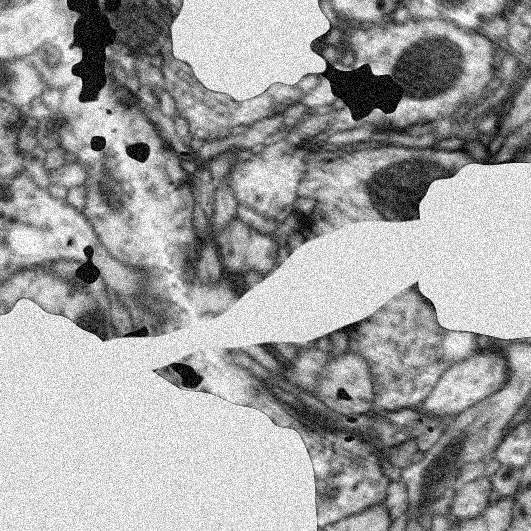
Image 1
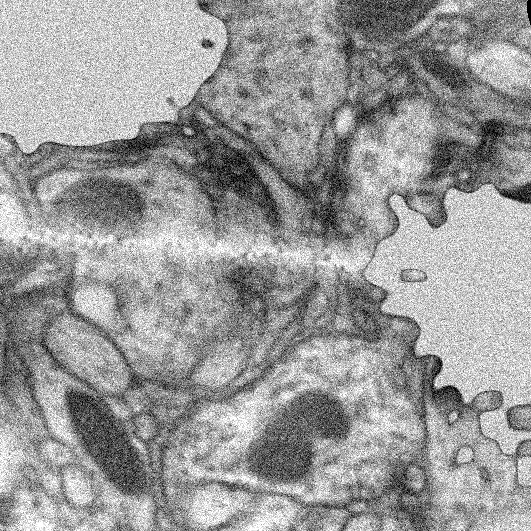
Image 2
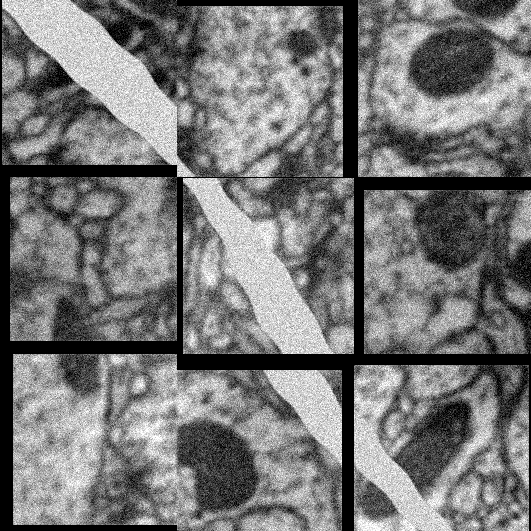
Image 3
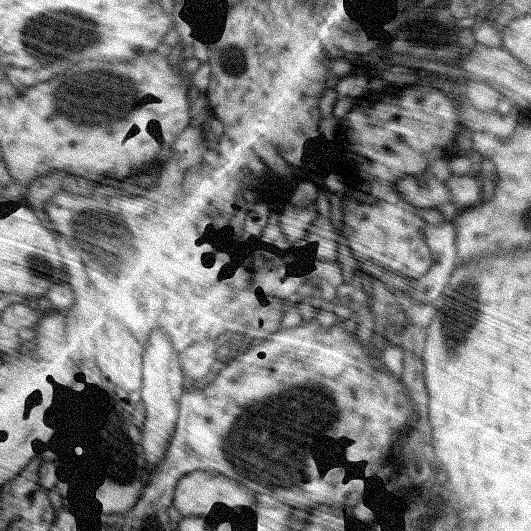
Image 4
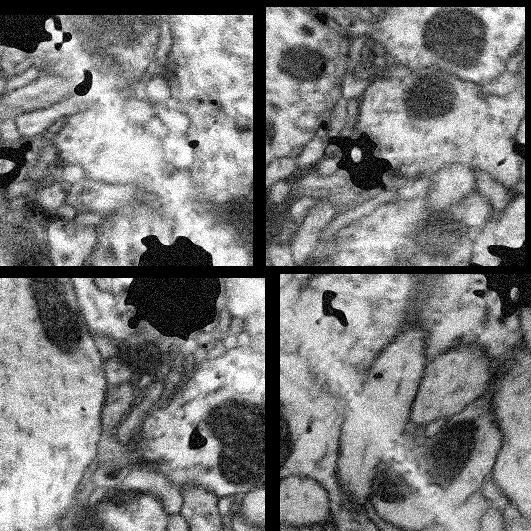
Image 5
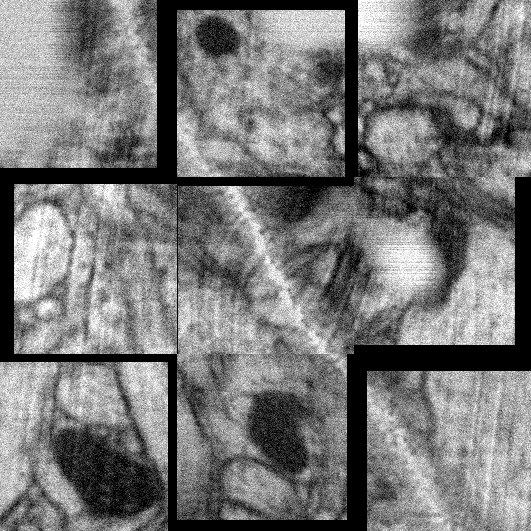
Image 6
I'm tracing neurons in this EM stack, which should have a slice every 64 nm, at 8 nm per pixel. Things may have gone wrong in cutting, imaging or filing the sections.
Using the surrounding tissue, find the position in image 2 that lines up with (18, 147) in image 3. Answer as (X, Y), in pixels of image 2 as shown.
(475, 133)

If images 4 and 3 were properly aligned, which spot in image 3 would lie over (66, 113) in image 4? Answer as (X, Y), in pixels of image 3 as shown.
(475, 74)

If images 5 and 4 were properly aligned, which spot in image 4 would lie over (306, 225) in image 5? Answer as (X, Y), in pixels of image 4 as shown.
(231, 195)

